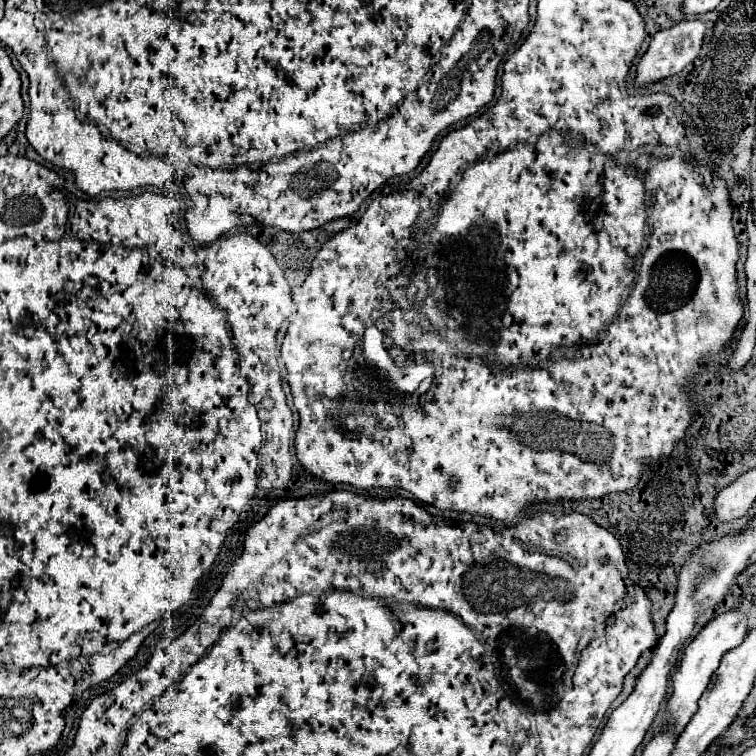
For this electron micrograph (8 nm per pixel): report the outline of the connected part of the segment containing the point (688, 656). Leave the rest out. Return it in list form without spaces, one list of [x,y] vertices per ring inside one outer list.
[[[730,609],[718,617],[714,617],[712,621],[708,621],[702,631],[694,637],[694,641],[686,647],[686,653],[684,653],[684,659],[678,667],[678,671],[674,673],[672,677],[672,687],[674,687],[674,693],[668,701],[668,715],[666,715],[666,721],[668,723],[674,723],[676,725],[676,731],[682,733],[686,723],[690,721],[690,717],[696,713],[696,703],[698,699],[702,697],[712,673],[718,669],[718,663],[722,659],[722,655],[730,649],[734,649],[736,645],[740,645],[744,641],[748,633],[748,625],[746,625],[746,613],[742,613],[740,609]]]

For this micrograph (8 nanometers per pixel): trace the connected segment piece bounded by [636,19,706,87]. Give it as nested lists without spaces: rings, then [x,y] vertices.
[[[682,19],[676,25],[672,25],[670,29],[662,29],[658,31],[652,41],[648,51],[642,55],[642,61],[638,63],[638,75],[636,75],[636,85],[650,85],[654,81],[660,81],[662,77],[670,77],[674,73],[680,73],[686,65],[690,65],[704,43],[704,35],[706,35],[706,25],[700,19]]]

